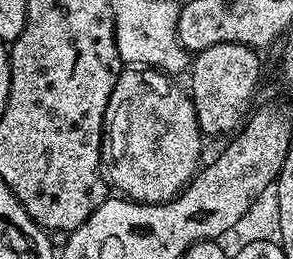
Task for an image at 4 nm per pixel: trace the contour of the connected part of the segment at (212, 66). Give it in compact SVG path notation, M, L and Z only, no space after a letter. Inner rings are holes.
M222 43L198 52L190 60L189 94L191 104L195 106L199 130L204 136L230 136L243 127L252 110L251 98L259 87L259 55L260 52L253 47L246 47L240 43Z

